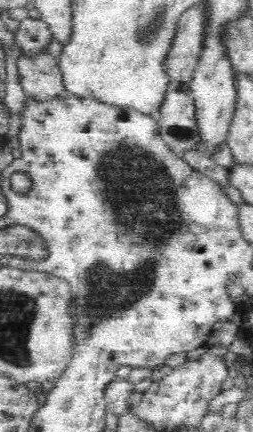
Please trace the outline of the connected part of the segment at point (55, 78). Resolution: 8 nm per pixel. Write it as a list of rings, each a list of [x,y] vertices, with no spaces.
[[[47,50],[38,55],[22,54],[17,59],[17,71],[26,97],[33,101],[52,102],[67,92],[57,58]]]

